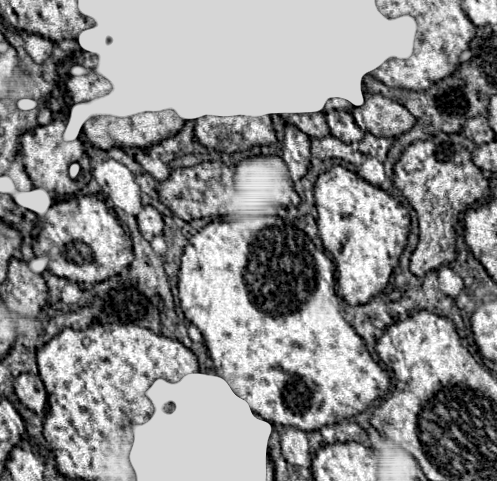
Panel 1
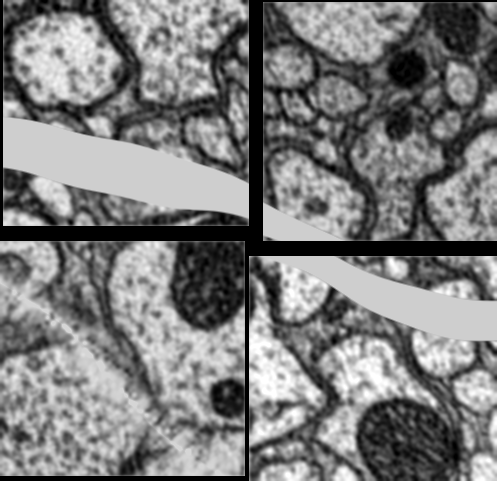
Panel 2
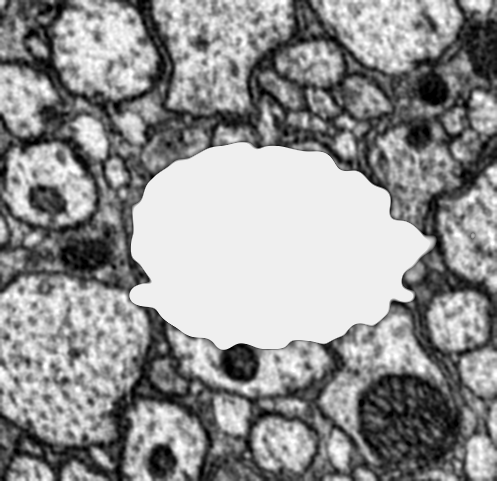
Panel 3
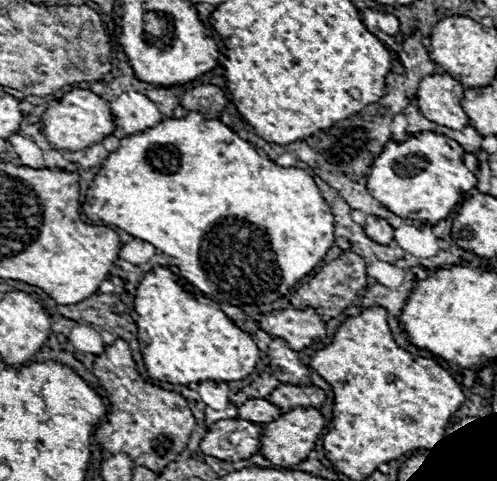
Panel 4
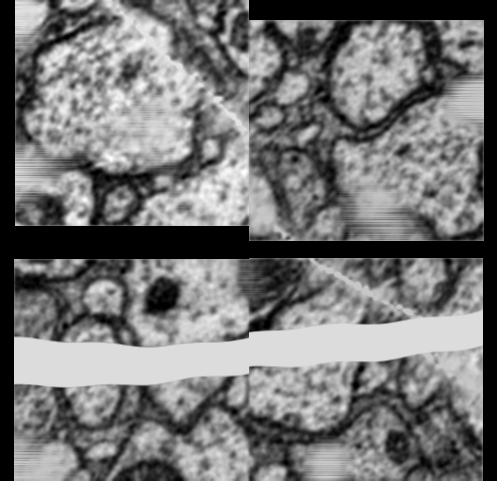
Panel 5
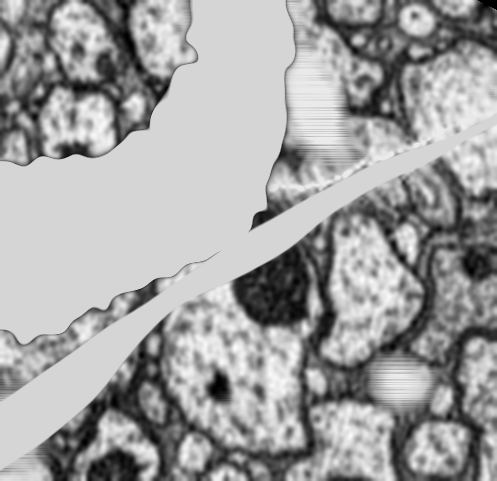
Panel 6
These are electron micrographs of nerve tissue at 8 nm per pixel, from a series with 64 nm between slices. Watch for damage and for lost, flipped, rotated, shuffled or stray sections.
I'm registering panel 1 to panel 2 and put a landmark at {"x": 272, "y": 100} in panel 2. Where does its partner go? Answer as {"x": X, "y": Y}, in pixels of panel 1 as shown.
{"x": 319, "y": 122}

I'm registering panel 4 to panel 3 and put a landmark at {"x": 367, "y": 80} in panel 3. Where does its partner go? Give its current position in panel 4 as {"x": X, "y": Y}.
{"x": 236, "y": 457}

